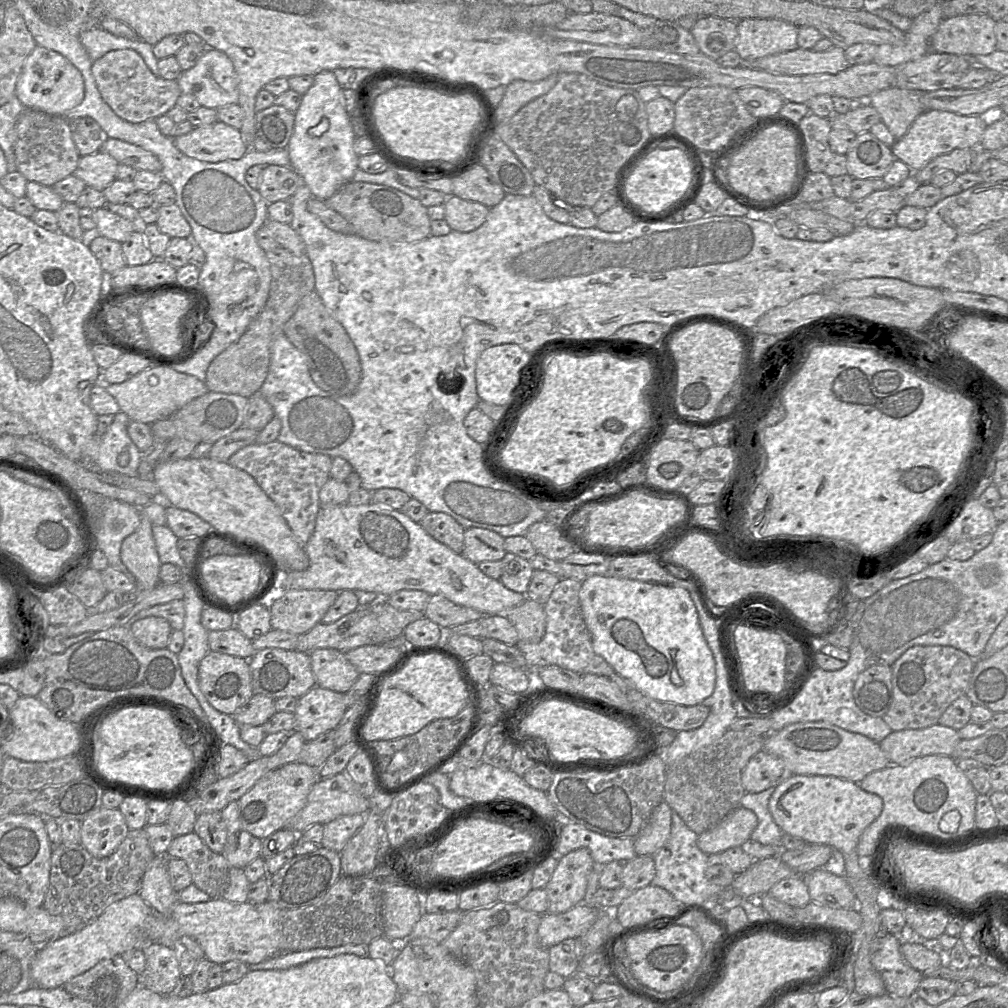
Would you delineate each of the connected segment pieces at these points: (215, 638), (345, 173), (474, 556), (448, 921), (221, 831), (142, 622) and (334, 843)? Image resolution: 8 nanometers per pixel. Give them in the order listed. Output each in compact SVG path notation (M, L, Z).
M236 627L208 631L208 645L211 651L250 659L255 653L252 641Z
M324 70L314 75L313 85L303 94L294 114L294 131L287 146L291 167L309 187L312 197L326 200L352 181L359 168L359 156L354 150L356 137L349 113L343 107L342 87L334 71Z
M466 528L462 555L475 564L484 561L501 561L507 553L504 547L504 539L489 529Z
M462 911L446 913L422 913L409 938L429 938L442 943L457 927L462 918Z
M221 811L204 812L197 816L193 832L215 853L223 853L227 828Z
M159 616L138 619L129 625L129 629L140 644L151 649L166 648L173 631L169 622Z
M365 814L341 816L324 825L321 846L340 853L347 842L364 825Z

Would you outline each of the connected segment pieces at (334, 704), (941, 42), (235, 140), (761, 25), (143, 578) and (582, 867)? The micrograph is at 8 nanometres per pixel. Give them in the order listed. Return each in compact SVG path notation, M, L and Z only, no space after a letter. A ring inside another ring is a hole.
M314 686L298 699L294 712L296 730L305 741L334 730L347 710L346 693Z
M987 13L944 18L929 40L929 49L960 56L990 54L996 49L995 23Z
M220 121L207 126L194 127L191 132L174 138L174 144L186 156L210 163L237 160L248 151L240 131Z
M742 19L737 21L737 43L734 50L744 62L794 51L798 28L778 19Z
M140 509L139 527L123 540L120 548L121 561L136 577L138 589L152 589L160 582L161 562L152 527L153 524Z
M586 848L559 856L558 864L545 886L548 913L566 912L584 901L589 875L595 862Z

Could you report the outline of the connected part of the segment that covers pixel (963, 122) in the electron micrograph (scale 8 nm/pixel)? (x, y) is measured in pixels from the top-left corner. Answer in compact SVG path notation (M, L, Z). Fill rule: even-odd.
M927 110L919 115L907 133L897 139L891 151L897 160L901 160L913 171L918 171L939 155L955 149L977 149L988 124L985 116L961 115L949 111Z

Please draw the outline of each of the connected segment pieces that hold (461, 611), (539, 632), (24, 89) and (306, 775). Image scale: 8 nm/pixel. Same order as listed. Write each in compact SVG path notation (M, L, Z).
M432 595L423 616L443 630L449 630L455 625L479 620L483 615L475 609L457 605L444 596Z
M526 598L505 614L517 630L521 642L539 642L543 638L546 631L544 606Z
M38 45L26 59L15 90L16 97L25 108L61 116L79 105L84 94L81 72L61 54Z
M300 762L285 764L262 777L237 802L243 829L259 839L265 839L285 827L306 804L314 784L319 780L319 768Z

